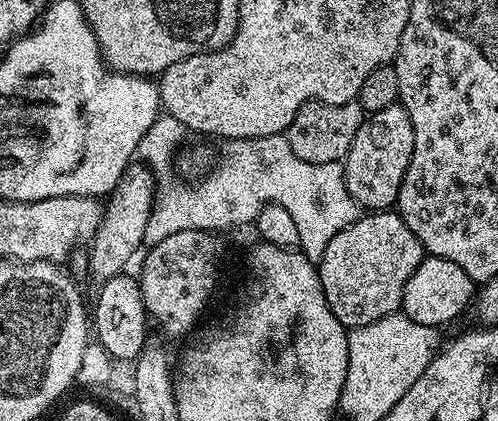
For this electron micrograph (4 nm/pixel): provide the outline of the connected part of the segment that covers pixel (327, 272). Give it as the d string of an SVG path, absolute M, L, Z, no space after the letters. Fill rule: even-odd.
M372 211L334 235L318 262L318 284L326 295L328 312L345 330L397 312L410 275L426 254L422 243L396 211Z

